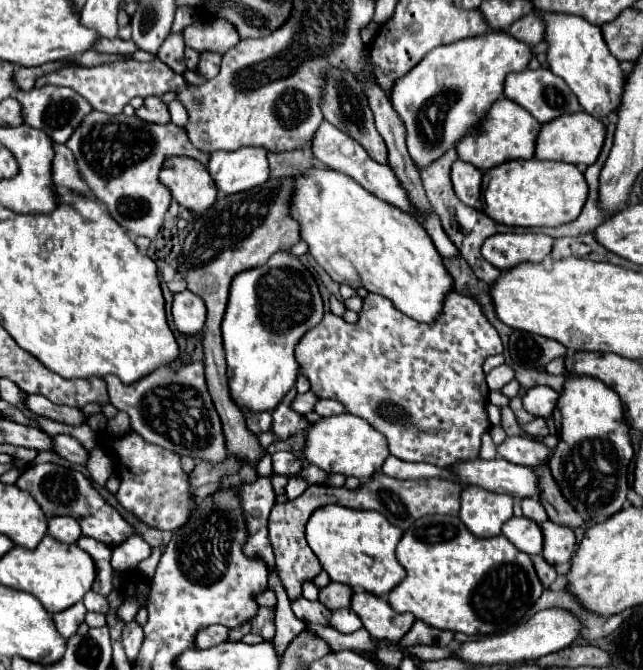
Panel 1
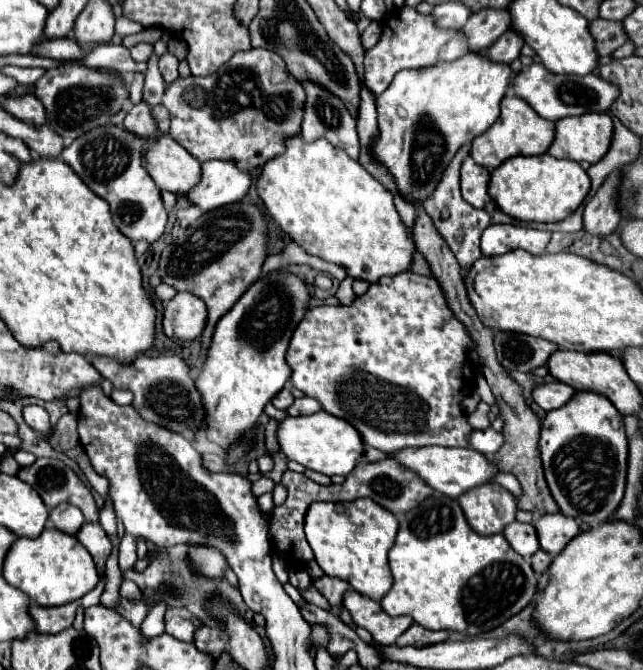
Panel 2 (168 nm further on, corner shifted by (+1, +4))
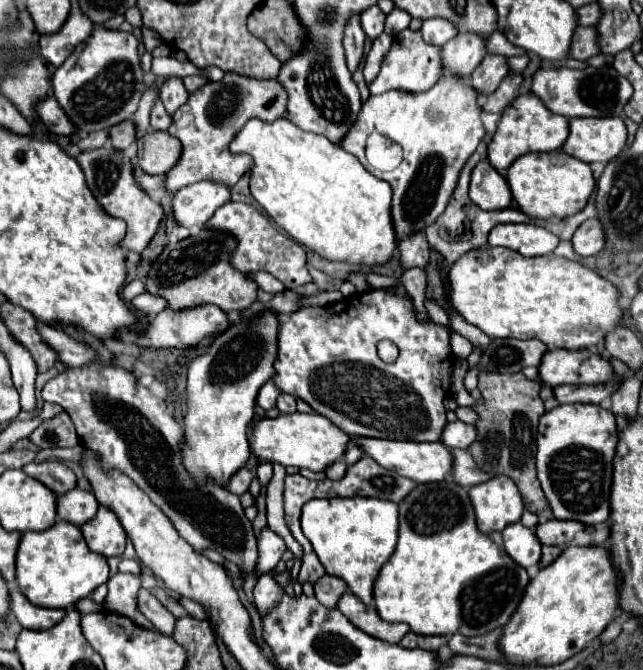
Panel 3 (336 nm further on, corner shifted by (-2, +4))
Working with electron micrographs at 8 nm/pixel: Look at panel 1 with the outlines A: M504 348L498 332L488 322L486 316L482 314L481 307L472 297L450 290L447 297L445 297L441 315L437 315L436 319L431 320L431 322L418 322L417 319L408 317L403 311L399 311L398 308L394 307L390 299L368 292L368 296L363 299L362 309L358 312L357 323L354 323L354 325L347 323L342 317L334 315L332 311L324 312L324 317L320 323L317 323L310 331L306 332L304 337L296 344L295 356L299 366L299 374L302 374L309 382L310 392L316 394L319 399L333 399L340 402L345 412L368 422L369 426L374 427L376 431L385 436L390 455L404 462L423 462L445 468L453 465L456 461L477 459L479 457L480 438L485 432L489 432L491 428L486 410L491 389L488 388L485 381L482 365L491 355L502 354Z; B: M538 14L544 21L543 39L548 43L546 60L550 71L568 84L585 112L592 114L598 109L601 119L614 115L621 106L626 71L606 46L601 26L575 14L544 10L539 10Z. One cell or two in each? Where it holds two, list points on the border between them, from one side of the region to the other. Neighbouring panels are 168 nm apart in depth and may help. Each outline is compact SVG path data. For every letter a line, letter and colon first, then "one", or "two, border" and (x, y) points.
A: one
B: one

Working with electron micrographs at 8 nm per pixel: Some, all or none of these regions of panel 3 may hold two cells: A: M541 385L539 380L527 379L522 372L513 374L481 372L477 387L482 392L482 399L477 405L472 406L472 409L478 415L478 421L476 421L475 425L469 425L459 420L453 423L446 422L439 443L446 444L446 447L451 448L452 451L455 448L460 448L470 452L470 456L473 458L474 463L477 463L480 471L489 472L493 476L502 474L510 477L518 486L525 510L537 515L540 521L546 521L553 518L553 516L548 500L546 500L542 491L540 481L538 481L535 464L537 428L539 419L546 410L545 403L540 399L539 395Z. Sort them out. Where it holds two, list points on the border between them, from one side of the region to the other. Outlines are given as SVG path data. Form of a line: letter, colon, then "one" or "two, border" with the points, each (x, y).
A: two, border (473, 425), (476, 431), (476, 438), (467, 450)

